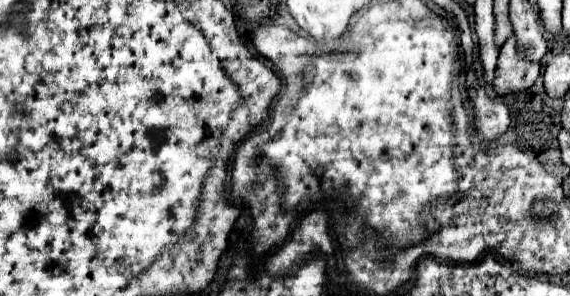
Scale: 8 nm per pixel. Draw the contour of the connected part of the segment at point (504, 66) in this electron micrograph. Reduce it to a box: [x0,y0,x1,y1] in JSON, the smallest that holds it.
[495,35,539,95]

